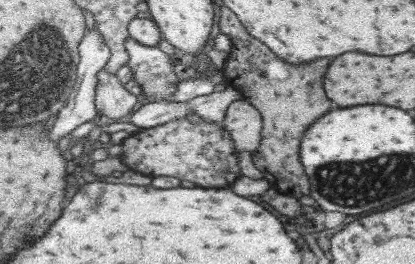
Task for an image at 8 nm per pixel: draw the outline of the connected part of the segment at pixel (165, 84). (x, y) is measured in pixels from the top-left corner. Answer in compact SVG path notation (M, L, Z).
M131 36L127 39L127 50L131 58L128 64L144 97L154 102L170 102L181 83L173 58L157 46L142 45Z

